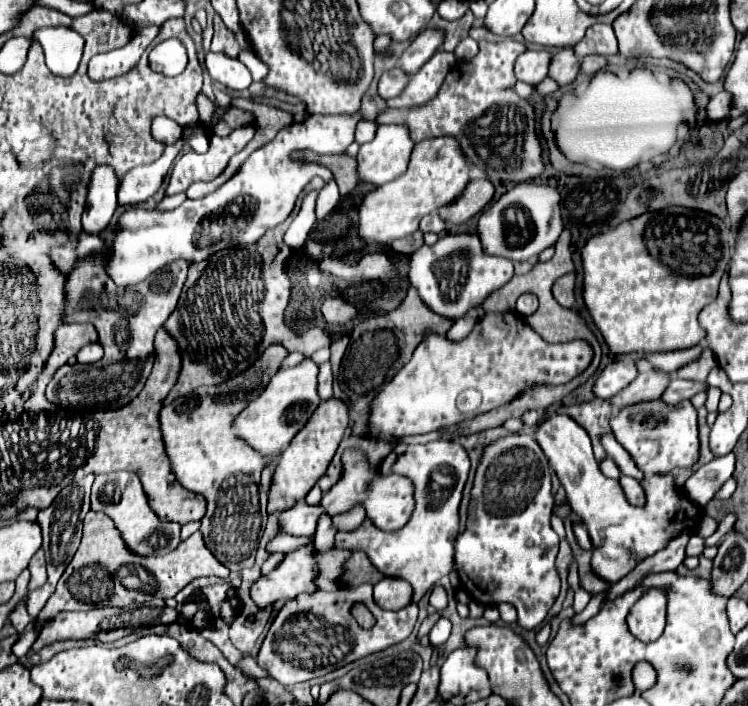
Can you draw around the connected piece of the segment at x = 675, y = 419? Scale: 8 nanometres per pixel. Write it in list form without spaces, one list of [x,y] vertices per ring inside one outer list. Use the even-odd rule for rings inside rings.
[[[661,400],[637,402],[613,414],[609,424],[615,440],[631,454],[643,474],[667,474],[673,468],[691,468],[699,460],[697,410],[691,402],[679,402],[675,406]]]

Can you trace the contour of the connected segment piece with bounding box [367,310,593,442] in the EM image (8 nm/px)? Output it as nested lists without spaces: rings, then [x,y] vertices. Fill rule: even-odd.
[[[511,310],[509,312],[485,312],[483,322],[479,322],[473,328],[473,332],[459,342],[451,342],[447,336],[441,336],[441,334],[427,334],[425,340],[415,348],[413,358],[393,376],[393,380],[385,386],[385,390],[381,390],[371,402],[369,406],[371,418],[369,418],[367,434],[373,438],[383,438],[387,442],[393,442],[403,436],[427,434],[433,430],[449,428],[477,414],[509,404],[511,400],[515,400],[519,394],[523,394],[531,386],[567,384],[591,364],[593,348],[589,342],[577,340],[577,342],[567,342],[567,344],[549,344],[549,342],[543,342],[543,338],[537,336],[535,330],[523,324],[525,320],[517,312],[511,312]],[[463,390],[477,390],[481,394],[481,404],[477,406],[477,410],[471,410],[471,412],[459,410],[459,394],[463,394]]]

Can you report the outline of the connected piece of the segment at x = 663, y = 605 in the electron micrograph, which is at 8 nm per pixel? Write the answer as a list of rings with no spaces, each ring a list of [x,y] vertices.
[[[649,588],[633,604],[633,610],[627,614],[629,632],[641,642],[655,642],[665,630],[667,614],[667,590]]]

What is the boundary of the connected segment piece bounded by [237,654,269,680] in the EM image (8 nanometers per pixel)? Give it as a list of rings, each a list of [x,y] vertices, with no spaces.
[[[245,654],[245,656],[243,656],[243,662],[239,662],[237,668],[239,668],[247,678],[251,678],[251,680],[259,680],[259,678],[267,678],[267,676],[269,676],[263,668],[257,666],[257,662],[255,662],[255,658],[253,658],[251,654]]]

